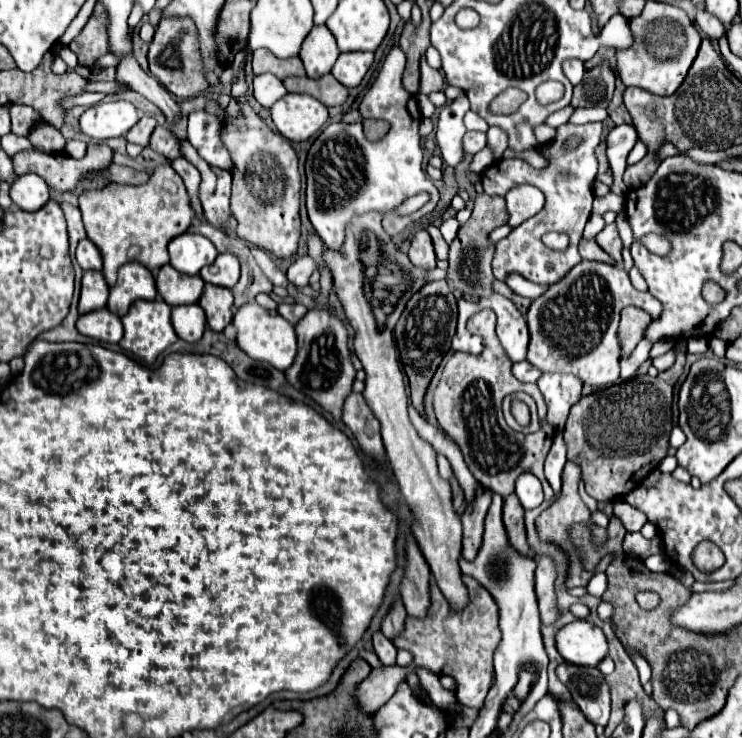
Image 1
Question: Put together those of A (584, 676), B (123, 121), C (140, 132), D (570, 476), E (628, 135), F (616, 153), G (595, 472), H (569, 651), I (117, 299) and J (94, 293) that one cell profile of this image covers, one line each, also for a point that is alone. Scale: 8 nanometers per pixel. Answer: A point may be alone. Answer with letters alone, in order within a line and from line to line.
A
B
C
D
E F
G
H
I
J

